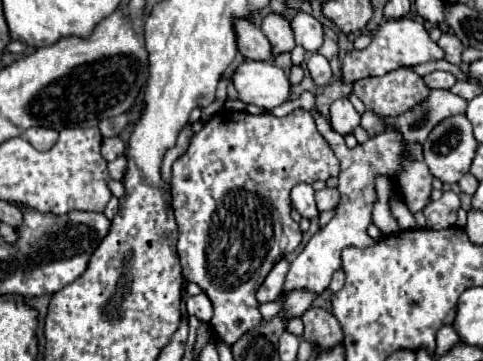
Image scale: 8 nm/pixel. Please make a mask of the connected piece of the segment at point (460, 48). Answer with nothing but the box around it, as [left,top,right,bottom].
[438,34,466,66]

